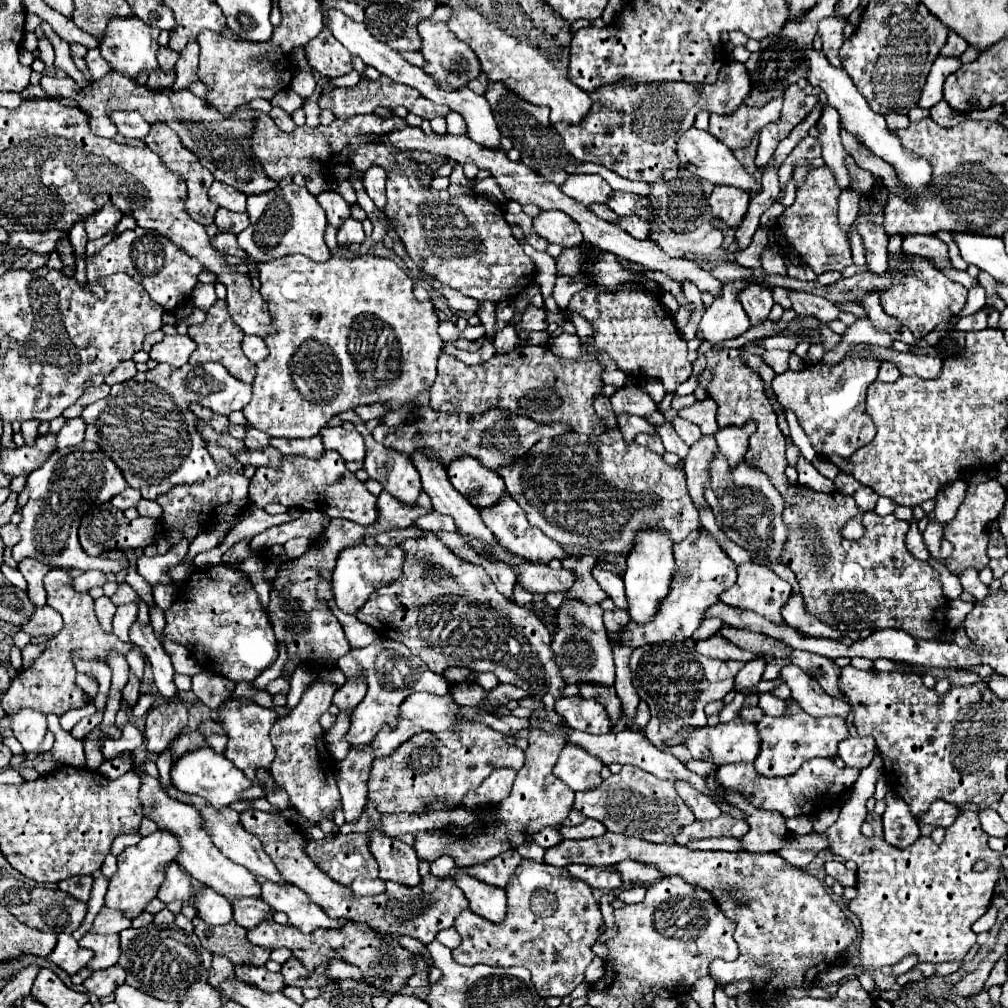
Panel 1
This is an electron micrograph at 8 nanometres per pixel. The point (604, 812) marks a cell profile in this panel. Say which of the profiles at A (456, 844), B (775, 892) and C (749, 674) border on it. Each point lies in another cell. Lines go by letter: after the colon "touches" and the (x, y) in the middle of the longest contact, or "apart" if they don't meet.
A: touches (573, 800)
B: touches (629, 835)
C: apart

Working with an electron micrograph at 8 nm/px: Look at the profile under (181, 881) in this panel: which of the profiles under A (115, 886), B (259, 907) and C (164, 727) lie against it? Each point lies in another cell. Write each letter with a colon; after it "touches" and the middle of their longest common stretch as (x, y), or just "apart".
A: touches (164, 877)
B: apart
C: apart

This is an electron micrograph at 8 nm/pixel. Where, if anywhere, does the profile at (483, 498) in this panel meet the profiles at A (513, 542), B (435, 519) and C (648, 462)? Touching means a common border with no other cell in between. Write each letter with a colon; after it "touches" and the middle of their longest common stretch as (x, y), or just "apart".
A: touches (494, 505)
B: apart
C: touches (504, 483)

